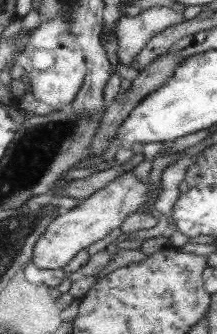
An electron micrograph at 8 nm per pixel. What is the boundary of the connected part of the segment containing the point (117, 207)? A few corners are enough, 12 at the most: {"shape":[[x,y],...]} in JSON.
{"shape":[[132,170],[57,214],[31,262],[64,268],[142,211],[148,179]]}

